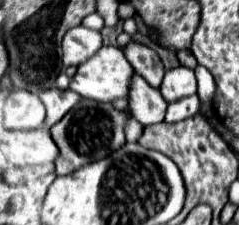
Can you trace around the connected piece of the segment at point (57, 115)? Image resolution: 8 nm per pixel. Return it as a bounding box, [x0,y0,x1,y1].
[39,87,83,127]

